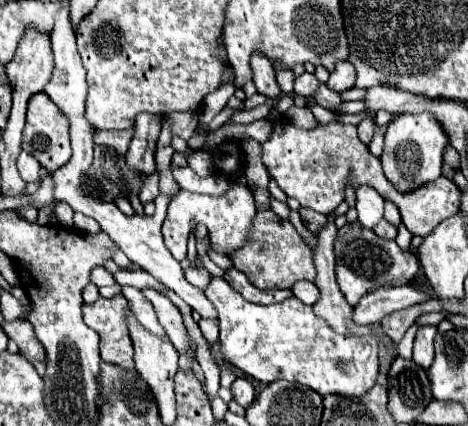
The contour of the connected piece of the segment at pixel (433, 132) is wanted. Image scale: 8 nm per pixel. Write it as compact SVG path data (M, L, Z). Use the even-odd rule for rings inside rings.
M397 115L385 131L385 145L381 153L385 177L399 193L411 193L413 189L435 181L441 177L441 161L447 145L449 139L433 115Z

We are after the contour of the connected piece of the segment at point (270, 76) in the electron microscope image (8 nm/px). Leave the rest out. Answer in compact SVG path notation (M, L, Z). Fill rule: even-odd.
M253 55L251 59L251 67L253 67L253 83L257 87L257 93L265 95L267 99L275 101L281 95L281 89L275 81L275 69L271 67L271 63L267 61L267 57L263 55Z

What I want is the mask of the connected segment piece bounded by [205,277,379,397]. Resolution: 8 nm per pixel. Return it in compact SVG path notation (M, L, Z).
M211 277L211 283L207 285L207 291L205 291L207 299L215 305L217 313L219 313L219 329L221 329L221 353L223 353L223 359L227 363L231 363L233 367L237 367L239 371L247 373L249 377L261 381L261 383L273 383L277 379L285 379L285 381L297 381L297 383L303 383L311 389L315 389L319 395L325 395L325 393L341 393L345 397L359 397L361 393L365 393L367 389L373 387L375 379L377 379L377 373L379 373L379 357L377 357L377 339L375 337L355 337L355 335L337 335L333 333L333 329L329 329L329 325L325 325L325 321L321 321L321 317L317 317L313 313L313 307L301 303L297 297L291 297L283 303L277 303L277 305L255 305L255 303L249 303L245 301L235 289L229 287L229 283L221 277Z

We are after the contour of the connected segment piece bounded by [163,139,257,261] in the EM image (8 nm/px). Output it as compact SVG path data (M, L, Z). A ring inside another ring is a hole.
M227 139L220 145L221 149L225 151L217 151L215 157L216 170L223 171L229 181L231 187L225 195L221 197L211 197L211 195L199 195L199 193L191 193L191 191L179 191L167 209L167 217L163 221L163 237L165 237L165 245L171 251L171 255L177 261L183 261L187 255L187 239L191 235L191 225L193 223L205 223L205 227L209 229L209 237L211 237L211 247L221 253L221 255L229 255L231 251L239 249L245 243L245 237L251 229L251 221L253 215L257 213L255 201L253 201L253 193L249 187L239 185L237 183L237 173L239 173L239 143L231 141L227 144Z

